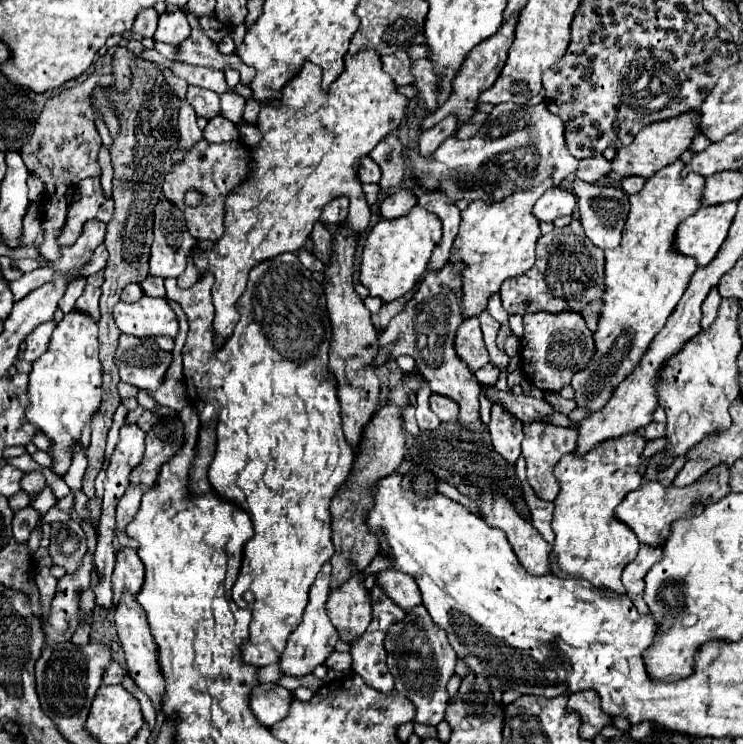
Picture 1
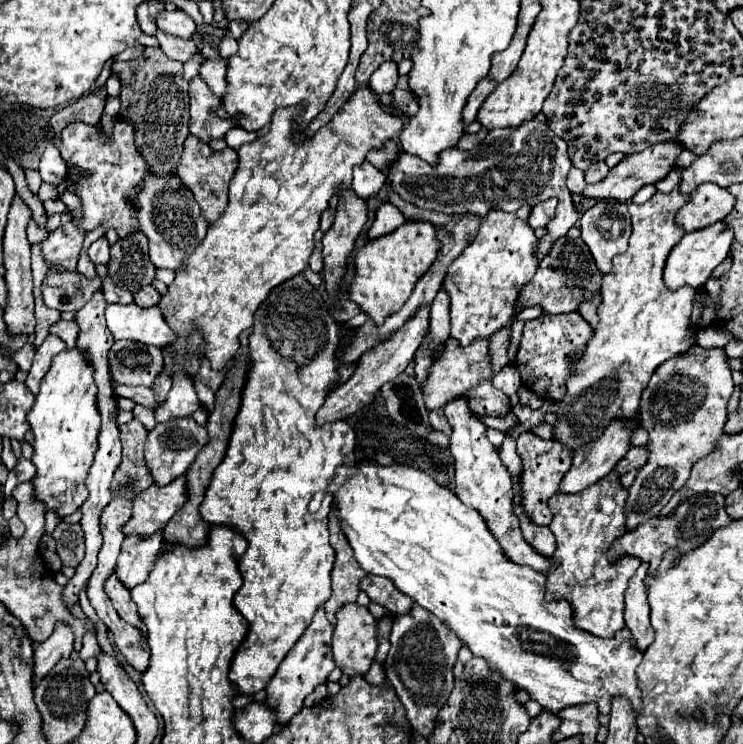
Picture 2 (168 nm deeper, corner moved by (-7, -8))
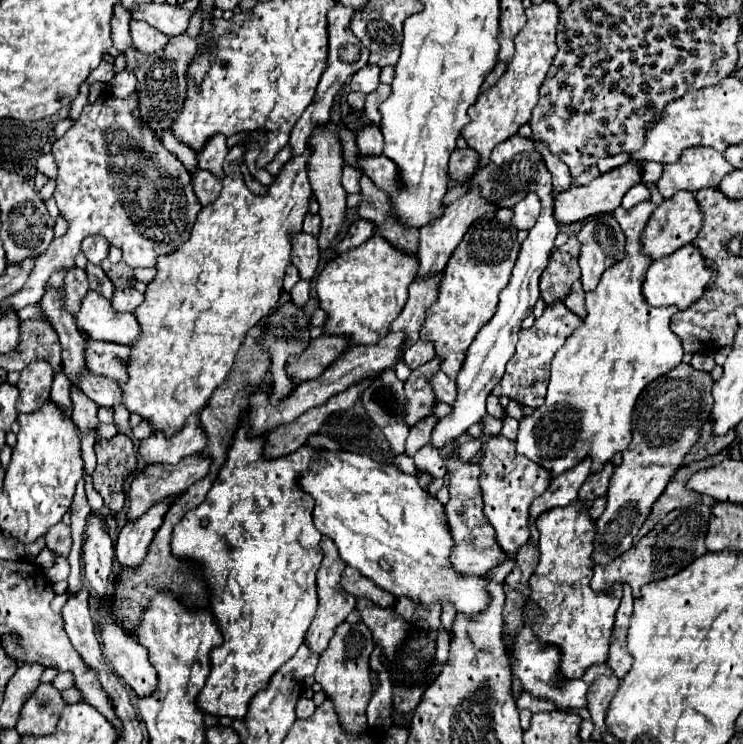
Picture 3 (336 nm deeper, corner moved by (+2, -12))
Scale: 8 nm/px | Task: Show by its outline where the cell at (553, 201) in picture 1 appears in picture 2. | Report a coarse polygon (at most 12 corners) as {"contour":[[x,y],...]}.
{"contour":[[558,200],[536,204],[528,216],[532,228],[544,228],[554,218]]}

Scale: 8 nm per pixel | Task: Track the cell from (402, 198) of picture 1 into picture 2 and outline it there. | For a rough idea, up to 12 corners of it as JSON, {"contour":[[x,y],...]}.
{"contour":[[394,204],[378,208],[368,236],[380,238],[390,234],[404,220]]}

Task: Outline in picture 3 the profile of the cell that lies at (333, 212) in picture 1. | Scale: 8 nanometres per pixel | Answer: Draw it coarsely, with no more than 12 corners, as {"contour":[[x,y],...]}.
{"contour":[[307,214],[303,230],[317,236],[321,218],[319,214]]}

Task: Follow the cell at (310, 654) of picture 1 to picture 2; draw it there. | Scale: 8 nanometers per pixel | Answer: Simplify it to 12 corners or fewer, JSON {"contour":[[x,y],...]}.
{"contour":[[324,608],[266,686],[276,724],[286,726],[304,698],[326,682],[332,626]]}

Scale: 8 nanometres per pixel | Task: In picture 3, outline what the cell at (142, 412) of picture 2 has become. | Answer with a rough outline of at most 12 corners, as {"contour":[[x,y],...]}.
{"contour":[[115,406],[115,424],[119,432],[131,436],[129,410]]}

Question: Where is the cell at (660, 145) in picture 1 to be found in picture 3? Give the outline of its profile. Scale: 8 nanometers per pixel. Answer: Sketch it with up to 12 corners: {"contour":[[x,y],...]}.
{"contour":[[641,162],[555,196],[557,222],[613,212],[641,182]]}

